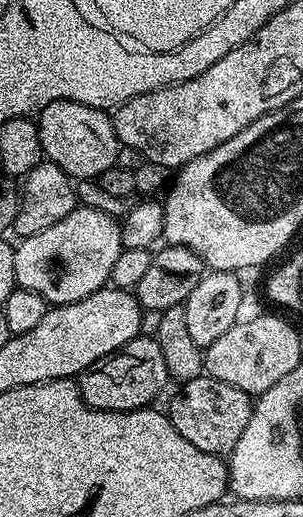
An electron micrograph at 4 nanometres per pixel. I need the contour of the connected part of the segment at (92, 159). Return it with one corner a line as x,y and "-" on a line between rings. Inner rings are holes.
53,100
42,107
37,115
37,125
41,136
41,148
46,161
57,164
73,180
98,180
111,166
119,161
119,137
115,134
112,115
106,110
89,108
73,100

